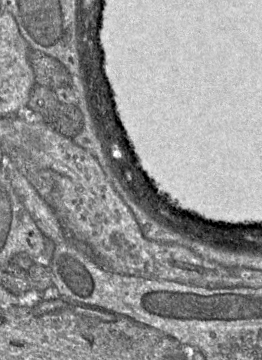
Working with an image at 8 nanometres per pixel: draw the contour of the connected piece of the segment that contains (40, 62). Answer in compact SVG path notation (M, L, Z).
M30 49L28 60L34 72L36 84L51 90L70 86L70 75L66 68L56 59L44 53Z

